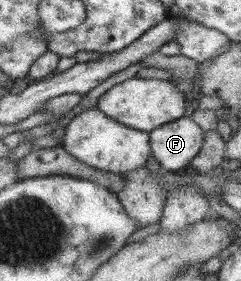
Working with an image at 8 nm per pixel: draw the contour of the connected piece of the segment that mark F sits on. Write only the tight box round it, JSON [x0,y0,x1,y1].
[148,117,203,172]

